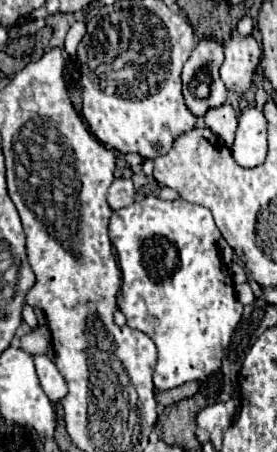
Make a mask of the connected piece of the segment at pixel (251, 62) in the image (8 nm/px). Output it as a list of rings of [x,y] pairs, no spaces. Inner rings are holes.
[[[233,31],[231,39],[225,43],[225,61],[221,65],[221,79],[223,79],[225,87],[233,89],[235,93],[245,93],[251,85],[251,77],[255,73],[255,67],[257,67],[259,59],[261,59],[261,47],[255,41],[255,37],[253,35],[243,37],[237,31]]]

